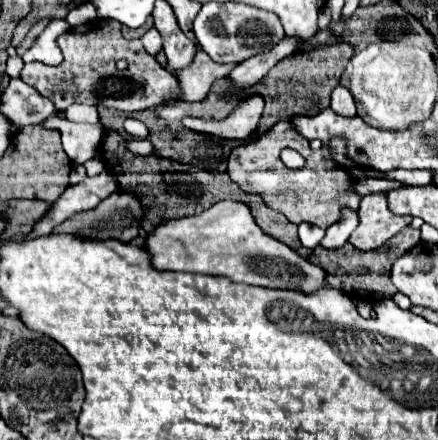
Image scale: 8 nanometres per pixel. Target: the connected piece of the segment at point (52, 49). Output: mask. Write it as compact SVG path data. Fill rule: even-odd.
M50 20L50 24L44 28L44 32L34 40L32 48L22 56L24 62L42 62L48 66L62 62L62 52L56 44L56 38L64 34L70 26L64 20Z

